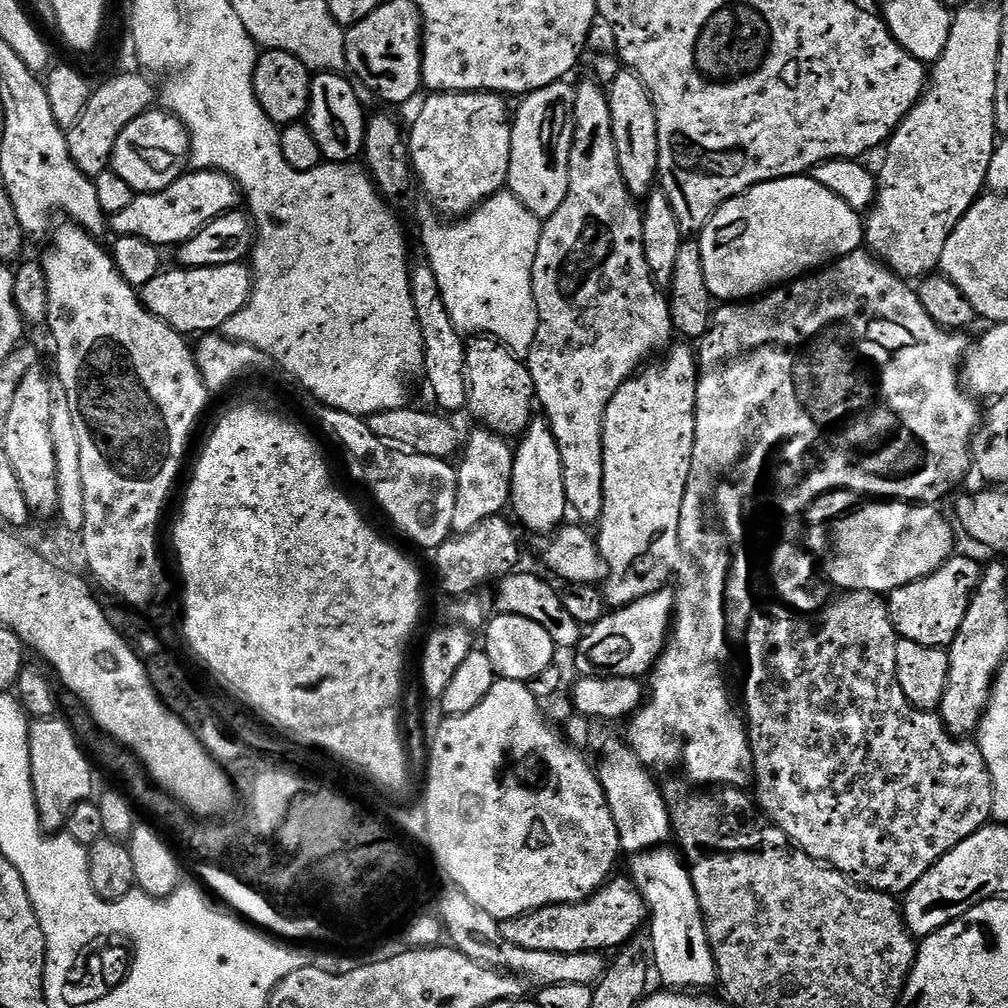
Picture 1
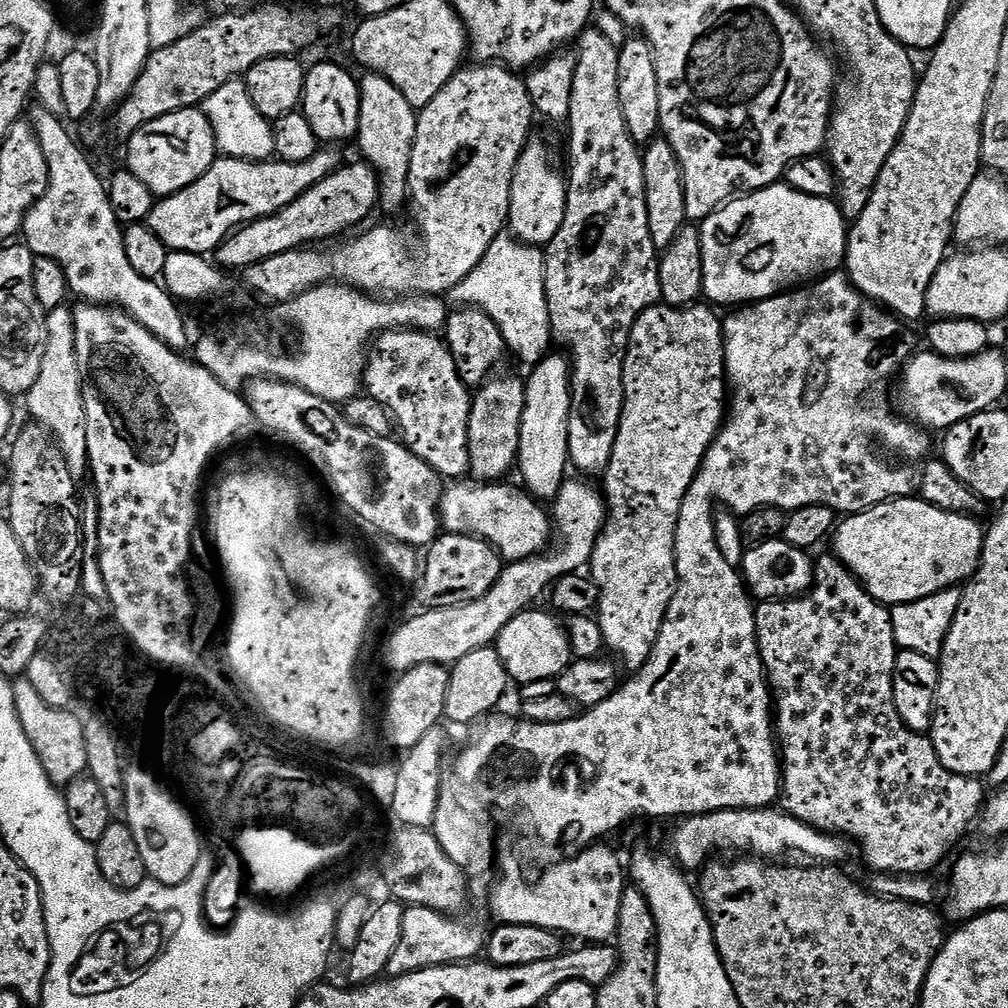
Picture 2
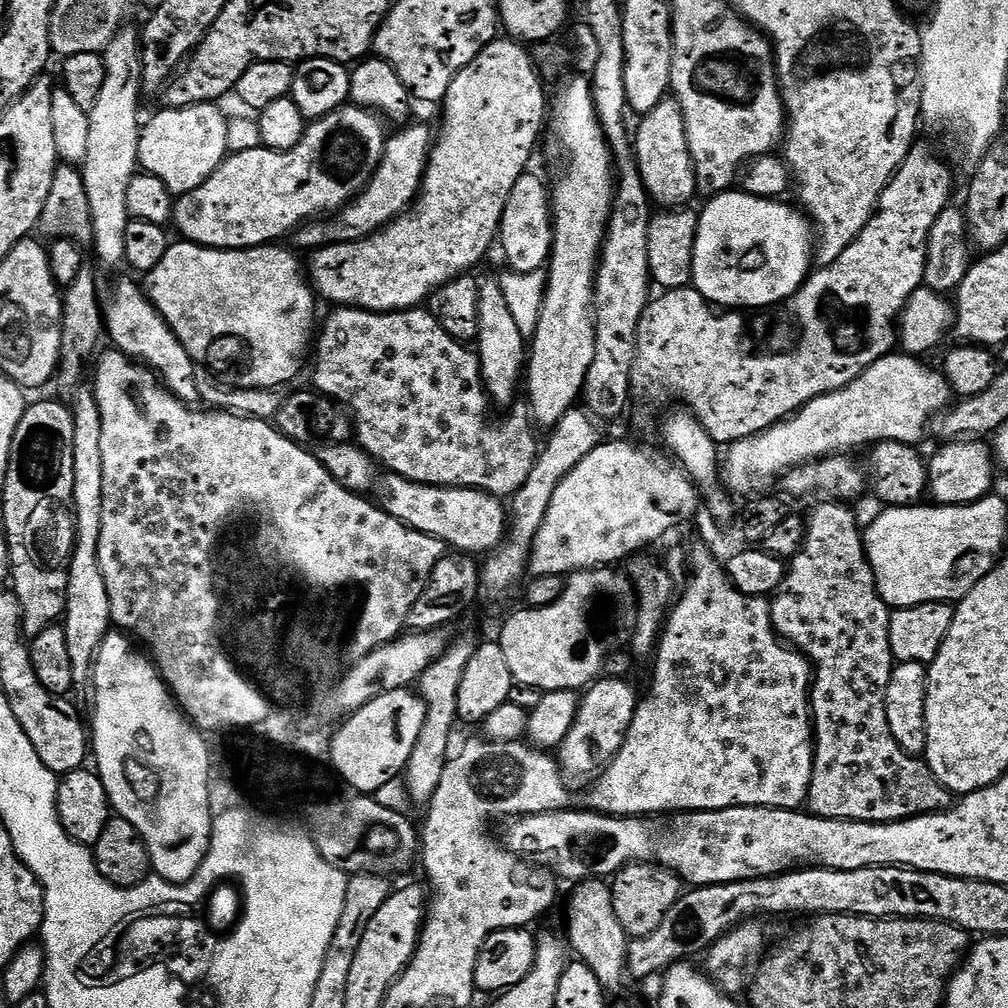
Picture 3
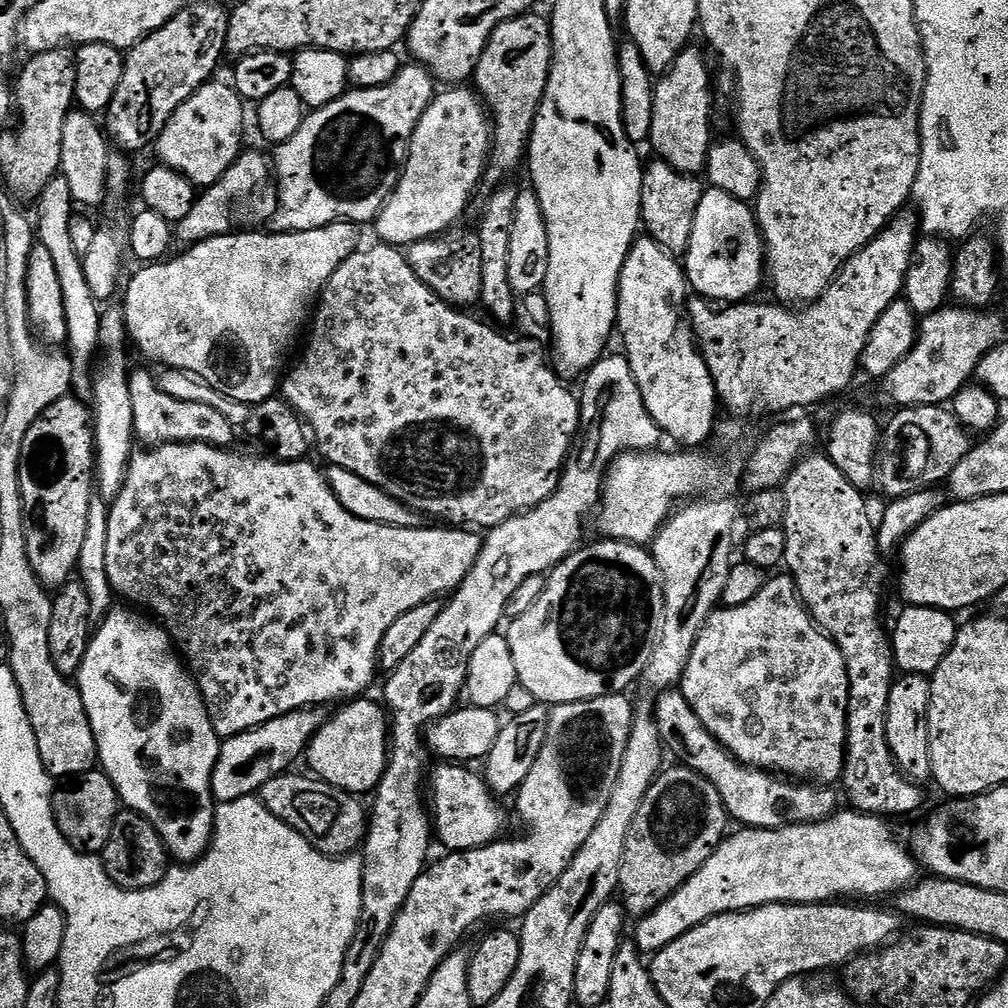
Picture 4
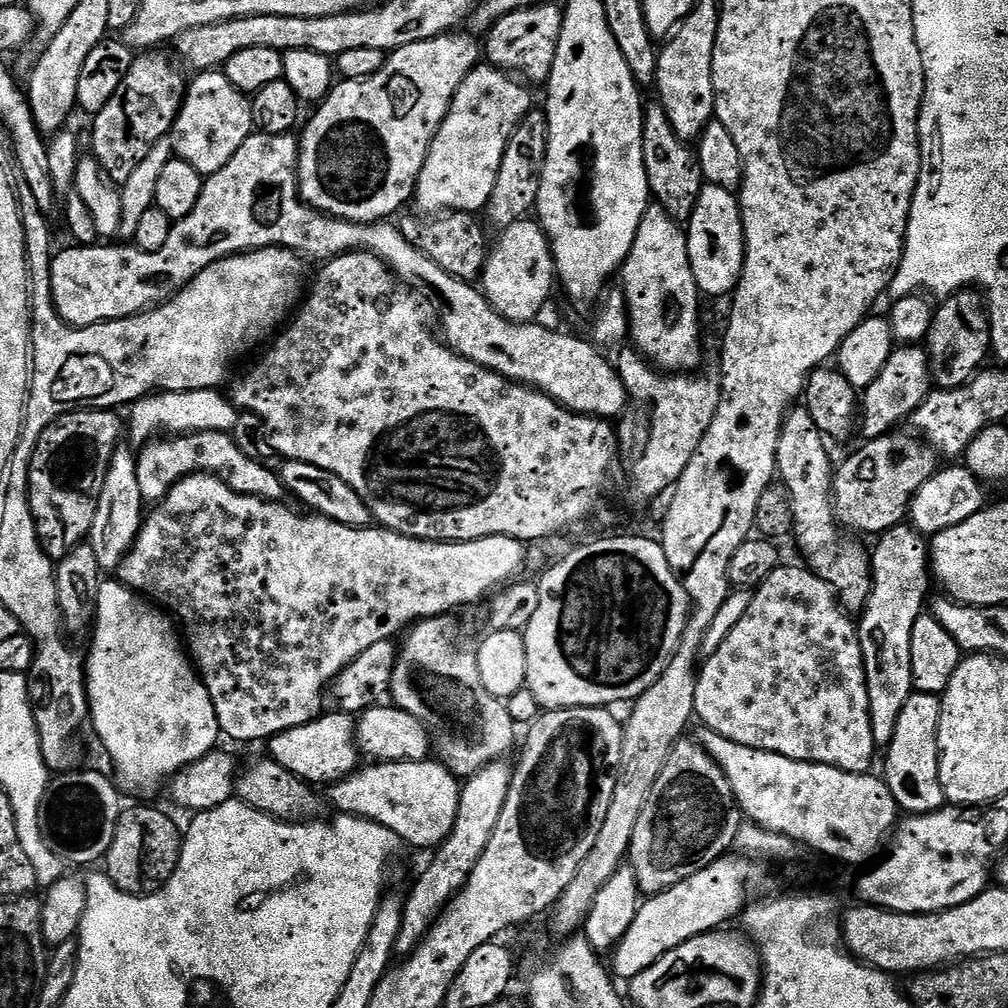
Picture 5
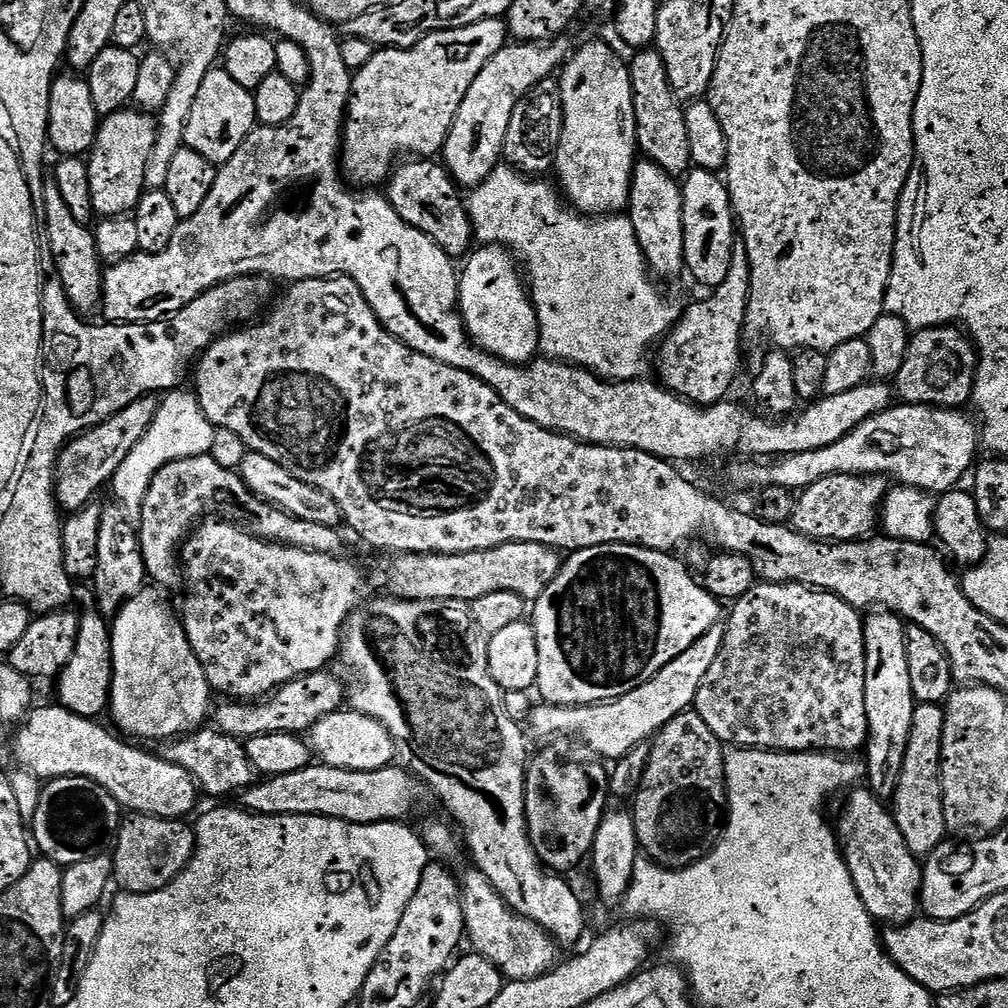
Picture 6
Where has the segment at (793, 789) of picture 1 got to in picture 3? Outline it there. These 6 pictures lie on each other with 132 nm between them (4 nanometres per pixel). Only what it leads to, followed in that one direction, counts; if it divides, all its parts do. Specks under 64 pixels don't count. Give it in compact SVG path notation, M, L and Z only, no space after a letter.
M816 502L812 513L806 516L806 531L804 545L800 547L798 555L793 556L786 568L784 580L780 589L771 597L772 627L777 636L783 638L797 652L808 657L814 669L814 707L812 718L814 721L814 774L810 782L810 790L806 801L806 808L811 815L820 816L824 820L861 820L871 824L893 824L896 820L908 820L911 816L925 816L927 812L942 812L953 803L953 793L943 788L938 778L930 770L927 759L912 756L890 734L890 722L886 722L886 686L890 686L890 674L894 667L894 657L890 646L890 609L885 600L880 597L876 589L874 570L868 561L864 549L864 533L862 524L856 521L856 516L851 512L849 505L844 502Z

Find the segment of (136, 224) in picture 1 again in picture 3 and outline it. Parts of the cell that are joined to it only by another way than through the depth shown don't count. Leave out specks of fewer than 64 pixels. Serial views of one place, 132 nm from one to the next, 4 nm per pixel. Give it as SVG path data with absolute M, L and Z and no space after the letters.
M345 106L320 117L319 120L311 121L308 129L304 132L302 142L298 142L298 146L294 146L294 150L290 150L289 152L275 152L274 150L261 146L258 148L251 148L250 150L231 153L224 157L224 161L217 166L214 170L214 174L210 174L210 178L206 178L206 182L202 182L202 186L198 186L194 190L183 193L183 195L175 201L172 209L172 220L174 221L174 225L176 224L177 230L184 235L181 237L183 237L185 241L193 244L201 244L203 248L259 248L262 244L283 241L280 239L282 239L287 232L288 235L295 233L296 229L302 224L341 211L347 204L352 203L352 201L363 192L364 187L374 178L374 174L378 170L378 166L384 157L384 145L386 143L384 127L386 127L385 121L381 119L377 113L370 112L366 108Z

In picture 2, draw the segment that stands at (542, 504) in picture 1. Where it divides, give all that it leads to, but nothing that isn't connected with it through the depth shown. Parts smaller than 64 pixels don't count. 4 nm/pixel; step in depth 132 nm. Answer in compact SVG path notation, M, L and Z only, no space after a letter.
M545 356L529 371L532 373L527 373L524 385L526 410L522 410L518 473L520 472L521 478L525 480L523 483L527 491L541 502L555 501L570 472L568 419L572 405L572 373L569 361L561 356Z

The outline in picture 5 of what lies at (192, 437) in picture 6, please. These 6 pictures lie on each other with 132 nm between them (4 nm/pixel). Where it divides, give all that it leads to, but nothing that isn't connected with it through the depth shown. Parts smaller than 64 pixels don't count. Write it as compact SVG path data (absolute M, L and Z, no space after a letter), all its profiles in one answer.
M203 388L200 391L159 391L135 401L130 412L130 440L133 447L144 447L153 439L158 430L166 434L183 434L186 432L227 432L231 433L236 424L238 409L231 399L217 389Z

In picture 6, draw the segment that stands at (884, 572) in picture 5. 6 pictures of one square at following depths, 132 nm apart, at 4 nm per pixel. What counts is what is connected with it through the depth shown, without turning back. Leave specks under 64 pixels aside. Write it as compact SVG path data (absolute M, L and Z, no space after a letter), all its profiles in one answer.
M876 610L869 616L872 617L864 620L868 743L862 756L868 759L866 786L878 799L891 802L896 797L898 782L902 778L902 762L906 758L906 742L910 742L910 726L914 722L917 703L910 690L910 662L906 662L908 628L905 621L887 610Z

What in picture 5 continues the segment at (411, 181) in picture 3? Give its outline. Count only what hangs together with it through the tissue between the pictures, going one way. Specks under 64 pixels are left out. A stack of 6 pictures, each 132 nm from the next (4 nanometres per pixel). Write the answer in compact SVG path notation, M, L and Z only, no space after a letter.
M481 62L466 74L462 86L450 102L450 110L434 134L434 142L426 154L426 162L418 174L414 204L424 214L443 214L449 212L471 212L473 214L487 209L490 194L494 194L494 181L498 178L498 166L502 166L502 154L506 154L506 142L518 126L518 122L527 112L533 111L532 96L529 89L515 75L501 68L494 68L487 62Z

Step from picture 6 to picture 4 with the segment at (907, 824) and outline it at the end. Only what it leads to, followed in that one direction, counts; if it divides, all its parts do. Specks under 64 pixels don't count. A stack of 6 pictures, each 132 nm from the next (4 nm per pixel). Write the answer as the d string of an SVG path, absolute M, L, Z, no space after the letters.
M904 674L893 683L884 715L884 729L886 730L888 745L892 751L892 761L900 767L900 772L906 779L921 786L927 785L932 780L930 742L928 741L929 704L929 681L922 676Z

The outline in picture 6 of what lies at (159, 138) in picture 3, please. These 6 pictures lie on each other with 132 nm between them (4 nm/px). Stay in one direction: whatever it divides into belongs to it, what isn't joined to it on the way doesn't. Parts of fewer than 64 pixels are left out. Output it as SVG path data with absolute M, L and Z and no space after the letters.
M216 66L206 74L206 78L202 78L198 98L194 98L194 106L190 109L190 118L186 122L184 147L198 150L202 158L219 166L234 158L238 146L246 142L257 124L252 92L238 86L238 82L234 82L234 78L230 78L230 74L226 74L223 67Z

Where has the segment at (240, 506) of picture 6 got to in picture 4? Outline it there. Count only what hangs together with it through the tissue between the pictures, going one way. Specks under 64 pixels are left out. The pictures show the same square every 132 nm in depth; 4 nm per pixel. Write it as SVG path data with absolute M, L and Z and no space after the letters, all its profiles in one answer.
M133 371L128 377L132 431L141 445L157 444L212 444L215 448L228 448L236 440L231 419L218 410L196 402L179 401L157 388L157 377L148 372Z

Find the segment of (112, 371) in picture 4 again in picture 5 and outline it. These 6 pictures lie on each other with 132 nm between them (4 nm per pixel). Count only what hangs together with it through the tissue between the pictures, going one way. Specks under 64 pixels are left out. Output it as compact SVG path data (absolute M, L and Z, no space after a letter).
M124 446L117 447L116 453L112 455L110 470L106 474L106 482L102 486L102 494L98 498L94 526L88 532L87 539L94 550L94 558L98 558L101 573L112 574L119 569L120 563L134 546L145 515L146 501L142 498L142 490L138 490L136 456L128 453Z

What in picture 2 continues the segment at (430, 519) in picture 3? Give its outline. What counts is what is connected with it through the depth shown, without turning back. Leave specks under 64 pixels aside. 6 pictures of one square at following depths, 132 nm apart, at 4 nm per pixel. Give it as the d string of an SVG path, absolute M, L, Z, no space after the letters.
M452 482L443 489L440 500L440 522L444 532L466 534L482 538L494 546L501 560L515 562L538 556L553 543L554 525L545 505L523 487L515 488L509 482Z

